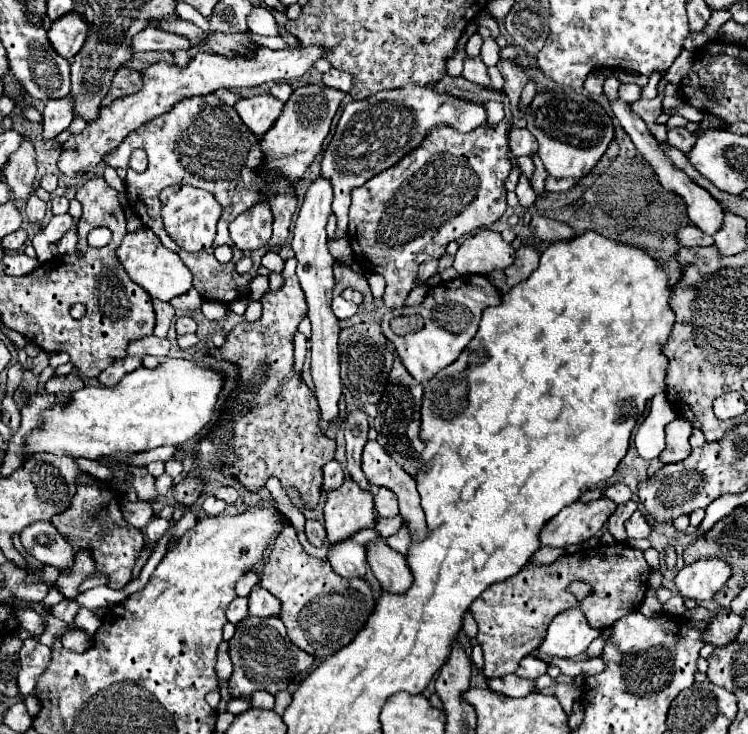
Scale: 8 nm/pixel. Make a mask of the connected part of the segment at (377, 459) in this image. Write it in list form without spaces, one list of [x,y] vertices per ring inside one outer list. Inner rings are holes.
[[[367,441],[361,469],[371,485],[387,487],[397,495],[401,515],[409,521],[409,533],[413,539],[425,539],[425,515],[419,505],[415,479],[397,463],[393,463],[393,459],[385,455],[385,449],[379,447],[377,441]]]

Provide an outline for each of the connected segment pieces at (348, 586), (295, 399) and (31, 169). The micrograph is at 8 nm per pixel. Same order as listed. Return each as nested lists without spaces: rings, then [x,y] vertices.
[[[287,525],[281,535],[277,535],[267,561],[261,567],[261,587],[267,589],[271,595],[275,595],[283,609],[281,609],[281,621],[287,627],[287,637],[291,639],[293,645],[301,647],[305,653],[313,655],[313,657],[329,657],[335,651],[339,651],[341,647],[345,647],[359,629],[363,629],[367,617],[371,615],[373,607],[375,607],[375,597],[371,593],[371,587],[365,583],[365,579],[341,579],[339,575],[335,575],[329,567],[327,561],[311,557],[305,553],[303,545],[297,539],[297,533],[291,525]]]
[[[295,259],[285,261],[285,269],[281,271],[285,285],[281,291],[269,291],[265,299],[261,299],[263,313],[255,323],[239,323],[227,335],[227,341],[219,349],[209,349],[209,355],[215,359],[223,359],[233,363],[239,369],[237,387],[231,391],[229,401],[221,409],[221,417],[211,427],[211,431],[193,447],[195,451],[195,473],[187,473],[183,481],[173,487],[173,497],[179,505],[193,507],[193,503],[203,495],[207,481],[211,475],[205,471],[219,469],[223,475],[229,471],[247,491],[259,491],[265,487],[269,477],[277,477],[285,489],[295,489],[305,503],[305,509],[315,509],[321,499],[321,467],[329,463],[335,455],[335,443],[325,435],[317,435],[317,403],[313,403],[311,389],[303,383],[303,379],[295,373],[293,367],[293,335],[297,333],[299,321],[305,317],[305,293],[301,291],[299,279],[295,275]]]
[[[23,139],[17,151],[11,153],[3,177],[5,183],[11,187],[17,199],[23,199],[33,193],[33,181],[37,173],[37,161],[35,161],[35,149],[31,139]]]

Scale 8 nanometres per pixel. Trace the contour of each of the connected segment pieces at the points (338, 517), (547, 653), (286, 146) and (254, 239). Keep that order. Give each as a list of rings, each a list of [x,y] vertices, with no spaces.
[[[345,477],[339,489],[329,491],[325,503],[325,529],[329,543],[347,539],[361,529],[373,527],[373,523],[373,491],[357,487],[349,477]]]
[[[579,609],[565,611],[549,623],[545,639],[531,653],[533,657],[545,659],[573,659],[587,651],[589,643],[601,635],[599,629],[589,627],[587,619]]]
[[[303,85],[291,93],[289,101],[285,103],[283,115],[261,137],[261,151],[265,155],[267,175],[273,175],[275,169],[281,169],[283,179],[289,179],[291,183],[297,183],[303,177],[307,167],[313,163],[315,155],[321,151],[321,145],[329,135],[331,121],[343,97],[343,91],[323,85]]]
[[[257,203],[249,211],[241,213],[229,225],[229,233],[231,233],[235,247],[243,251],[265,247],[271,237],[271,223],[273,223],[273,215],[267,203]]]

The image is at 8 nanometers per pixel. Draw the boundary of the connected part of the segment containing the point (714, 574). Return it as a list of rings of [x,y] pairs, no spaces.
[[[701,559],[685,569],[681,569],[675,577],[675,585],[685,599],[711,599],[731,577],[731,567],[723,559]]]

